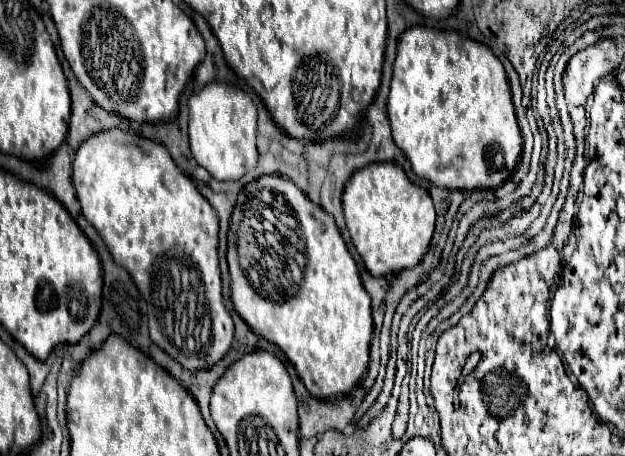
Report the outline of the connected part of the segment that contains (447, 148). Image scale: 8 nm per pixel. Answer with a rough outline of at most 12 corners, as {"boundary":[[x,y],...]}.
{"boundary":[[454,30],[402,32],[388,118],[418,178],[498,188],[508,78]]}

